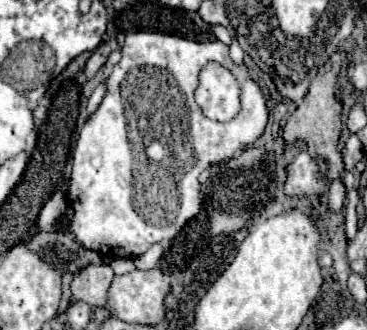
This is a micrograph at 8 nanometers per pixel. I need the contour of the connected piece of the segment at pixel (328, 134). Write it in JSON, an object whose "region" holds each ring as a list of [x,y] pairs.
{"region":[[[336,51],[326,61],[326,65],[312,79],[306,97],[302,99],[302,103],[296,107],[296,111],[290,115],[286,127],[282,129],[286,143],[292,143],[292,141],[304,143],[310,153],[328,159],[328,177],[330,179],[340,177],[340,173],[344,169],[342,155],[338,153],[338,147],[336,145],[338,145],[338,137],[340,137],[340,131],[342,131],[342,99],[338,97],[338,93],[340,93],[338,73],[340,73],[346,57],[348,57],[346,51]]]}

